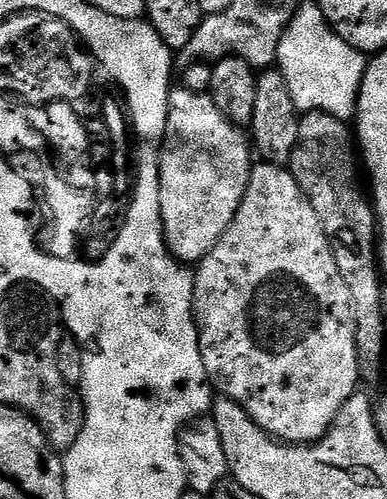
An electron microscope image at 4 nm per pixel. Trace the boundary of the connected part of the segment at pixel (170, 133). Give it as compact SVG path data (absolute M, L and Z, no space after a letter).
M171 89L165 146L158 164L160 212L166 247L183 264L197 264L212 252L244 200L250 183L252 146L242 134L219 112L209 94Z

